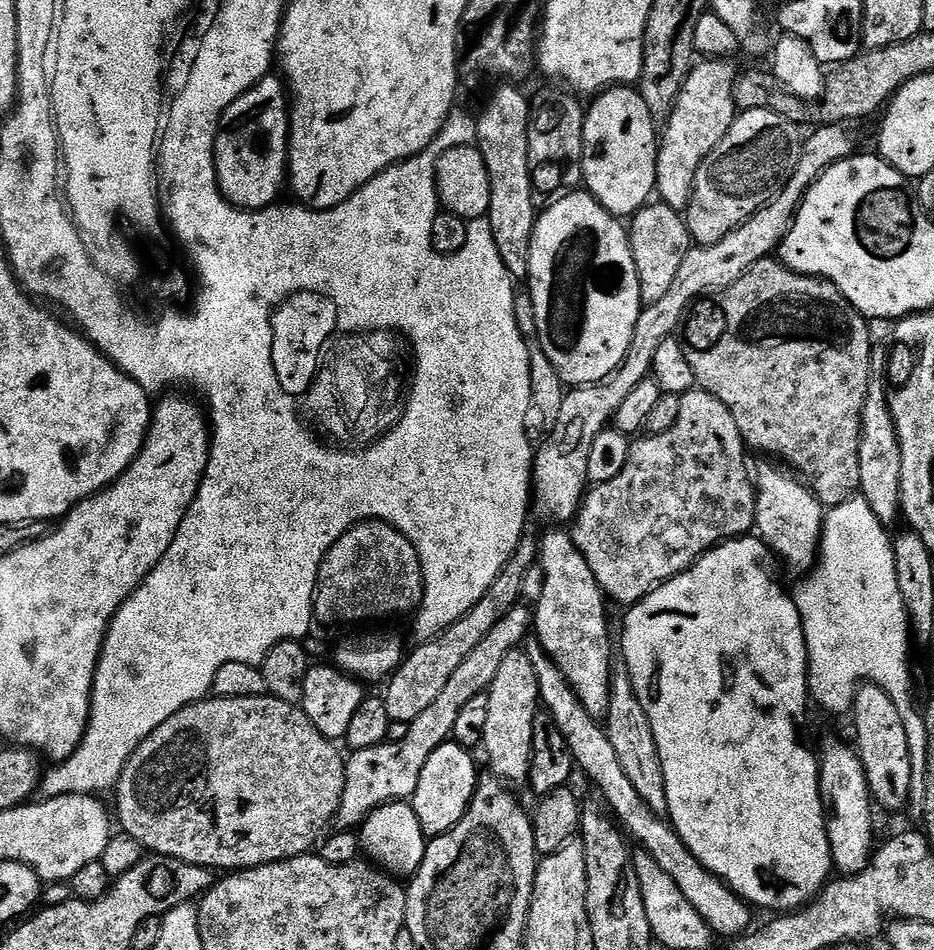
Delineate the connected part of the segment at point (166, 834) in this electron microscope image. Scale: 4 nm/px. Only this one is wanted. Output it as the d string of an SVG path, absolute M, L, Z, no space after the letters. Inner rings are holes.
M277 696L205 698L178 710L174 718L166 718L166 722L162 722L162 726L158 726L158 730L154 730L150 738L143 740L138 750L134 750L114 789L116 812L120 815L120 824L124 827L125 834L130 839L137 840L142 847L148 848L144 850L157 856L169 856L187 864L197 864L213 870L221 870L220 868L243 870L257 868L263 864L276 864L280 860L311 853L321 843L325 833L333 827L336 812L342 802L346 763L345 757L343 755L340 757L340 752L336 748L339 747L333 741L327 740L316 729L314 722L310 722L303 707L282 702ZM252 752L256 752L256 776L252 776Z

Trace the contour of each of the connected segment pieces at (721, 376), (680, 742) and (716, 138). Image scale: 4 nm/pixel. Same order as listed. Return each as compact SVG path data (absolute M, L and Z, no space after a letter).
M769 258L758 261L745 276L734 282L734 286L724 289L719 294L708 294L695 301L687 313L686 323L682 328L682 333L684 332L682 340L686 350L686 360L694 370L697 385L714 398L718 398L718 402L722 402L726 410L730 410L734 422L738 422L738 430L745 445L752 450L757 448L760 452L773 452L774 455L781 456L785 460L783 463L789 469L795 470L807 481L812 493L820 499L821 504L831 509L853 499L857 495L856 487L859 489L862 484L859 478L861 420L864 403L867 400L868 383L872 378L871 360L874 347L868 327L870 327L869 321L849 304L847 298L838 290L838 286L834 286L828 280L820 279L819 276L802 276L779 259Z
M749 534L741 536L734 540L727 540L720 547L712 549L697 560L692 567L686 569L682 574L678 574L673 580L667 580L662 586L658 586L647 596L642 598L634 605L627 609L628 612L624 616L624 633L619 633L618 648L624 651L623 667L628 669L628 673L632 676L632 685L636 691L636 696L642 702L642 706L646 710L646 718L650 722L650 726L654 730L654 742L658 746L658 754L662 762L662 774L666 778L666 802L668 803L667 815L670 817L670 823L676 829L676 833L682 838L682 842L692 851L692 856L698 858L698 862L702 862L702 866L706 866L720 880L724 881L728 887L735 890L739 896L748 901L749 905L760 908L773 908L773 913L776 914L792 914L797 910L804 908L812 903L817 896L824 890L825 884L829 883L830 877L834 872L832 862L832 847L830 846L830 838L828 837L828 816L824 806L824 799L820 793L820 762L815 751L808 749L806 741L800 737L800 731L808 724L808 704L810 705L810 695L808 688L808 648L806 638L803 634L802 618L799 616L798 606L795 604L793 597L787 592L784 593L778 585L772 581L772 576L766 569L760 565L760 551L765 551L766 545L763 540L755 535Z
M728 58L701 59L686 77L676 98L676 104L672 107L656 153L654 189L655 195L671 208L687 209L688 203L692 200L696 171L702 166L704 159L712 153L714 146L722 142L722 138L736 121L738 109L734 90L738 69L731 62L732 60Z

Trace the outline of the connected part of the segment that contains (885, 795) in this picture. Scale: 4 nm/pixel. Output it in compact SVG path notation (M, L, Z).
M864 686L855 696L856 740L854 747L866 770L868 789L877 805L900 812L912 800L911 752L907 744L905 716L891 700L889 693L875 686Z

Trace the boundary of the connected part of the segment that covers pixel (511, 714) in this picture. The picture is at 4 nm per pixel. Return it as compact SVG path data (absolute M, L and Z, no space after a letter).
M524 650L506 654L487 695L489 706L482 748L488 751L488 760L492 763L491 771L508 782L527 781L528 770L532 766L534 718L541 702L534 664Z

